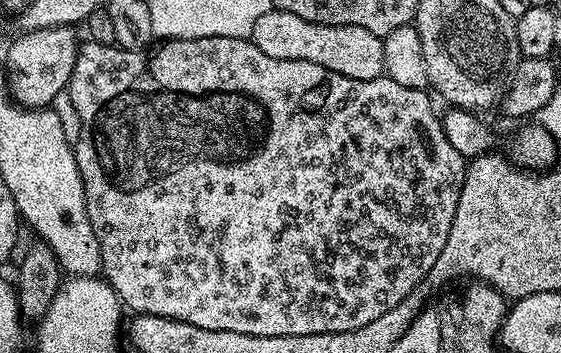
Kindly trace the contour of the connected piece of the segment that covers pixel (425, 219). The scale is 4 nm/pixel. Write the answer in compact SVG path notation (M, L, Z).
M202 37L202 38L201 38L201 39L185 39L185 40L184 40L184 41L173 41L173 40L170 40L170 39L167 39L167 40L164 40L164 41L163 41L163 42L162 42L162 44L160 44L160 45L163 45L163 46L161 46L161 47L160 47L160 49L159 49L159 50L157 50L157 51L156 51L156 53L155 53L155 54L153 54L153 55L152 55L152 57L151 57L151 89L131 89L131 88L133 88L133 87L134 87L134 85L135 85L135 84L137 84L137 83L138 83L138 81L139 81L139 80L141 80L141 79L142 79L142 77L143 77L143 72L145 72L145 71L146 71L146 69L147 69L147 57L146 57L146 56L147 56L147 55L148 55L148 54L147 54L147 53L146 53L146 52L143 52L143 51L140 51L140 50L137 50L137 49L121 49L121 48L119 48L119 46L118 46L118 45L116 45L116 44L112 44L112 45L102 45L102 44L101 44L101 43L99 43L99 42L95 42L95 41L93 41L93 40L90 40L90 39L87 39L87 40L84 40L84 41L83 41L83 42L82 42L82 44L80 44L80 46L79 46L79 54L78 54L78 55L77 55L77 63L73 63L73 75L72 75L72 76L71 76L71 78L70 78L70 79L69 79L69 83L68 83L68 84L67 84L67 88L66 88L66 92L67 92L67 95L68 95L68 97L69 97L69 99L71 99L71 100L72 100L72 107L74 107L74 109L75 109L75 114L76 114L76 115L77 115L77 116L79 116L79 117L80 117L80 122L81 122L81 131L80 131L80 137L79 137L79 140L78 140L78 141L76 141L76 143L75 143L75 144L74 144L74 145L73 145L73 148L74 148L74 151L75 151L75 158L76 158L76 159L77 159L77 167L78 167L78 168L79 168L79 174L80 174L80 175L81 175L81 179L82 179L82 180L83 180L83 186L84 186L84 187L85 187L85 199L86 199L86 200L87 200L87 210L88 210L88 211L89 211L89 223L93 223L93 231L94 231L94 232L95 232L95 234L96 234L96 235L97 235L97 243L98 243L98 244L99 244L99 250L100 250L100 251L101 251L101 259L102 259L102 260L103 260L103 263L102 263L102 266L101 266L101 273L102 273L102 276L103 276L103 277L104 277L104 278L105 278L105 280L106 280L106 282L107 282L107 284L108 284L108 285L111 285L111 286L112 286L112 287L113 287L113 291L114 291L114 292L115 292L115 293L116 293L116 295L118 295L118 296L119 296L119 299L120 299L120 302L122 302L122 304L123 304L123 305L124 305L124 306L126 306L126 308L127 308L127 309L128 309L128 310L130 310L130 312L131 312L131 313L132 313L132 314L135 314L135 315L138 315L138 314L141 314L141 313L144 313L144 314L145 314L145 315L157 315L157 316L158 316L158 317L168 317L168 318L169 318L169 319L177 319L177 320L178 320L178 321L180 321L180 322L181 322L181 323L193 323L193 327L209 327L209 331L241 331L241 335L253 335L253 336L254 336L254 337L272 337L272 336L273 336L273 335L321 335L321 334L322 334L322 333L340 333L340 332L341 332L341 331L353 331L353 330L354 330L354 329L356 329L356 328L357 328L357 327L365 327L365 323L373 323L373 319L378 319L378 317L379 317L379 316L381 316L381 315L385 315L385 311L393 311L393 307L397 307L397 303L401 303L401 299L405 299L405 298L406 298L406 297L408 297L408 295L409 295L409 294L410 294L410 293L411 293L411 292L413 292L413 291L414 291L414 289L418 289L418 288L420 288L420 286L422 286L422 285L423 285L423 284L424 284L424 283L423 283L423 282L422 282L422 281L424 281L424 282L426 282L426 281L427 281L427 280L428 280L428 277L429 277L429 274L430 274L430 271L431 271L431 268L432 268L432 267L433 267L433 263L437 263L437 255L441 255L441 247L445 247L445 239L449 239L449 227L453 227L453 215L454 215L454 214L455 214L455 212L456 212L456 211L457 211L457 199L461 199L461 187L462 187L462 186L463 186L463 180L464 180L464 179L465 179L465 171L466 171L466 170L467 170L467 161L466 161L466 160L465 160L465 158L464 158L464 156L463 156L463 154L462 154L462 153L459 153L459 152L458 152L458 151L457 151L457 147L453 147L453 143L449 143L449 139L448 139L448 138L447 138L447 136L446 136L446 135L445 135L445 131L444 131L444 130L443 130L443 122L442 122L442 120L441 120L441 117L440 117L440 114L439 114L439 113L438 113L438 112L437 112L437 113L436 113L436 114L435 114L435 105L434 105L434 103L433 103L433 102L431 102L431 97L432 97L432 94L431 94L431 93L430 93L430 92L427 92L427 91L424 91L424 90L421 90L421 89L414 89L414 88L413 88L413 87L401 87L401 83L393 83L393 79L389 79L389 78L388 78L388 77L386 77L386 76L385 76L385 75L384 75L384 76L382 76L382 77L378 77L378 78L377 78L377 79L349 79L349 75L337 75L337 71L329 71L329 67L321 67L321 66L320 66L320 65L318 65L318 64L317 64L317 63L305 63L305 62L304 62L304 61L302 61L302 60L301 60L301 59L273 59L273 55L265 55L265 51L261 51L261 47L257 47L257 46L256 46L256 45L255 45L255 44L254 44L254 43L252 43L252 41L250 41L250 40L249 40L249 39L248 39L248 38L246 38L246 37Z

